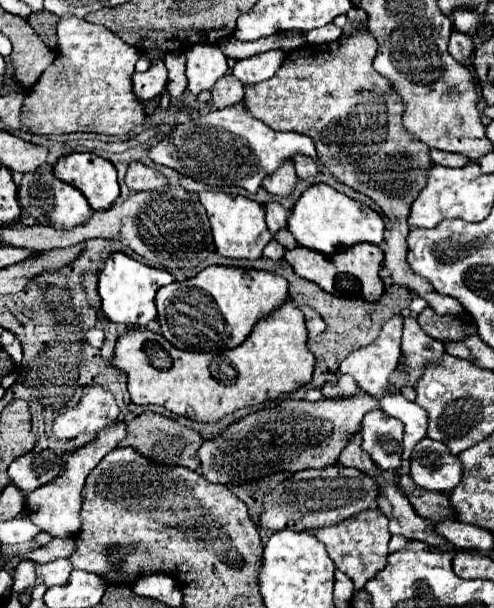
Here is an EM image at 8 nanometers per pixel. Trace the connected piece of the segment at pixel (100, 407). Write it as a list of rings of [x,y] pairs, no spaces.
[[[91,385],[75,409],[69,409],[55,419],[53,431],[59,439],[73,439],[81,433],[99,433],[115,423],[117,417],[119,407],[113,395],[101,385]]]

